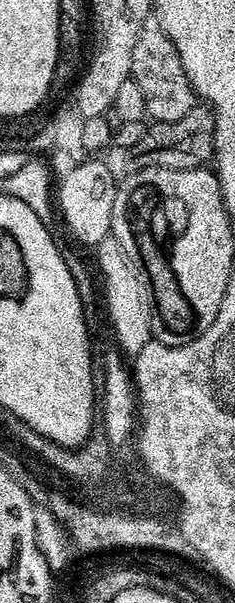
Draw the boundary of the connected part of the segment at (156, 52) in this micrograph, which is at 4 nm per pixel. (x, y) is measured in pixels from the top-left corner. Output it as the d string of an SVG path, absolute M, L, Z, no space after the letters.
M157 17L146 18L144 28L140 28L140 36L136 36L136 45L132 48L130 77L136 80L136 84L140 84L140 92L144 92L147 119L154 122L175 122L194 110L196 95L188 80L188 72L184 72L180 52L176 50L176 44Z

